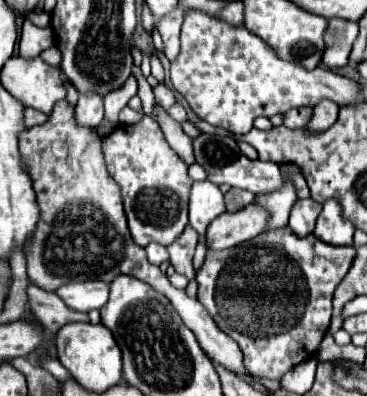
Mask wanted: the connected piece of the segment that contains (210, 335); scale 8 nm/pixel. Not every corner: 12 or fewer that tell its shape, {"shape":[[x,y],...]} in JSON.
{"shape":[[59,100],[19,134],[39,206],[33,284],[135,276],[211,360],[239,344],[133,242],[101,136]]}

